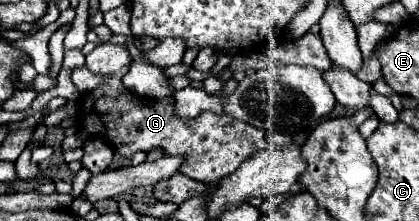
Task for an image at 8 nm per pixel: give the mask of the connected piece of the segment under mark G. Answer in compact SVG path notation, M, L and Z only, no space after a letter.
M102 43L92 53L86 55L86 67L92 73L102 75L106 81L92 89L90 93L80 95L78 111L78 133L88 137L104 137L122 157L130 159L136 151L162 149L164 155L182 155L184 163L180 173L196 181L218 181L240 167L244 159L252 153L266 149L270 143L266 131L260 131L244 121L232 119L230 115L212 115L204 113L200 119L176 119L174 99L146 99L128 91L122 83L122 77L128 73L132 57L126 47L114 43Z

